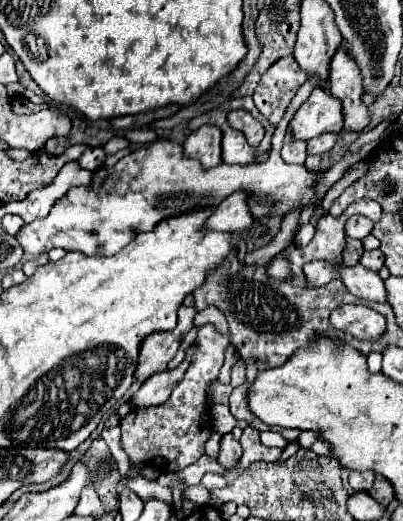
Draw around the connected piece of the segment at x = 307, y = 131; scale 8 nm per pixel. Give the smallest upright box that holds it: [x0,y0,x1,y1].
[291,88,343,140]

